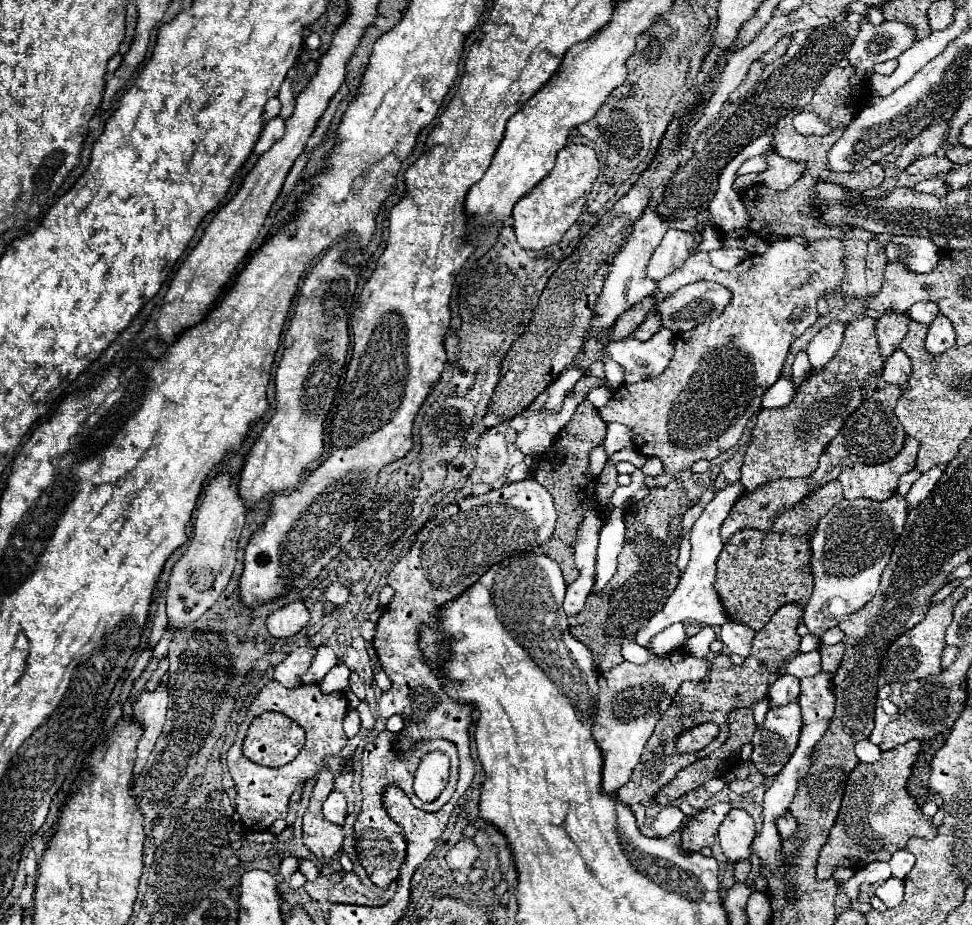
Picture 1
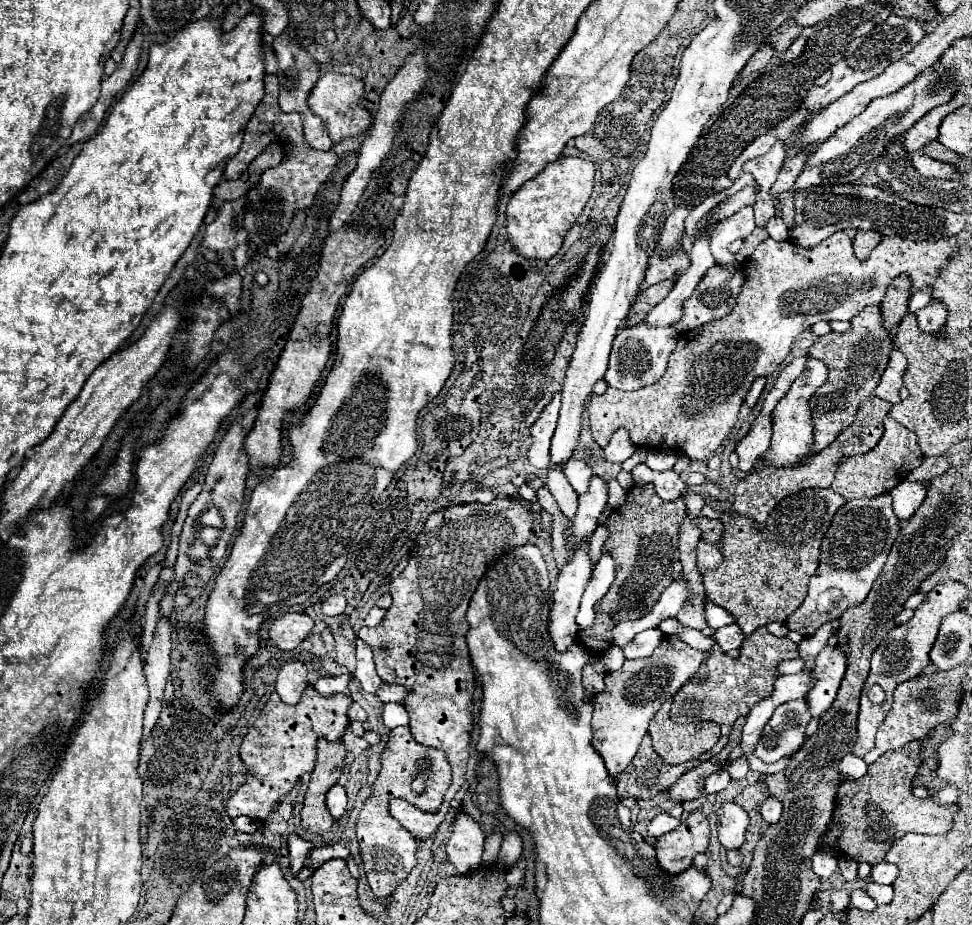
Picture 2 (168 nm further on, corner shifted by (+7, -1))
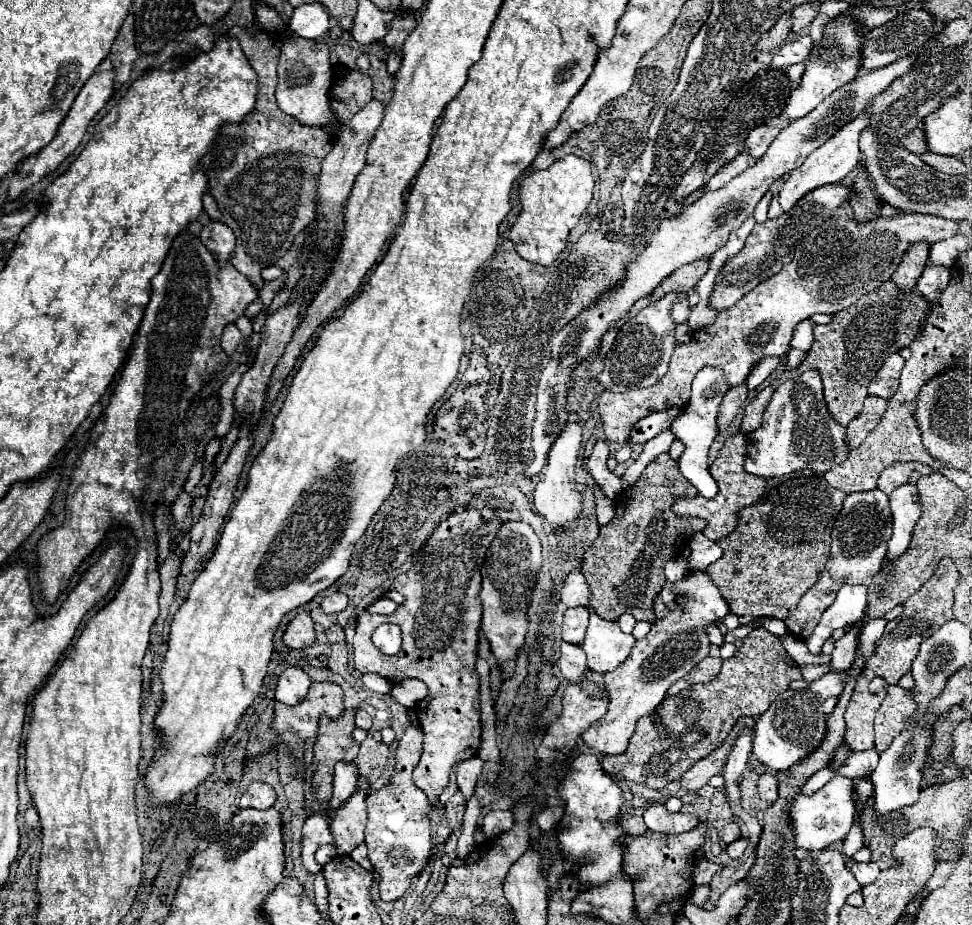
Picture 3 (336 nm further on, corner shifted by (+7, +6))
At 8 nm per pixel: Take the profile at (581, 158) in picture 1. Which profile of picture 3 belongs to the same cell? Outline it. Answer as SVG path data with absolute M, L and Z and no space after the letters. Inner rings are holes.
M566 154L550 168L530 172L518 186L520 214L510 230L516 252L534 264L550 266L564 250L568 232L578 224L580 216L588 208L594 190L592 166L576 154Z

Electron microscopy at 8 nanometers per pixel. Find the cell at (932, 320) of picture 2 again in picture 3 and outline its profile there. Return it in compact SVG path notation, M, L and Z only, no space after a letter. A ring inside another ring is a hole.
M926 266L922 276L916 282L916 294L920 294L930 304L938 302L944 286L950 282L950 270L944 266Z

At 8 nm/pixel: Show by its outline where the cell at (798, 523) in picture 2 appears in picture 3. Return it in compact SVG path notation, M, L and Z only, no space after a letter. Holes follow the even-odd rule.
M822 476L792 478L770 490L768 496L756 502L756 506L746 506L744 510L740 510L740 522L734 534L724 540L720 538L718 542L718 546L724 550L722 558L704 570L704 574L712 578L720 594L726 598L740 624L750 624L752 620L762 616L784 620L792 610L796 610L796 604L800 602L804 592L818 580L818 574L828 560L830 532L846 496L846 492L828 486Z

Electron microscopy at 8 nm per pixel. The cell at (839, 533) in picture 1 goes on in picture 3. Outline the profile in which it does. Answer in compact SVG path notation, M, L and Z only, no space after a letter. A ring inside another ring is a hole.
M876 488L870 492L848 494L848 498L844 500L844 508L834 522L830 558L824 570L820 572L818 582L800 598L796 612L784 620L796 638L806 640L812 634L822 612L834 602L836 592L844 584L870 584L872 582L872 578L882 568L882 560L886 558L890 534L892 534L892 512L888 506L888 496L882 490Z

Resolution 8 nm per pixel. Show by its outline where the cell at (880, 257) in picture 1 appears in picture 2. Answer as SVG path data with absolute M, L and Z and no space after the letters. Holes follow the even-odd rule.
M858 229L856 231L856 237L854 237L854 253L864 261L864 259L868 259L868 253L876 247L876 243L880 243L880 239L882 239L882 235L878 233L878 231L874 231L874 229L868 229L868 231L864 231L864 229Z

